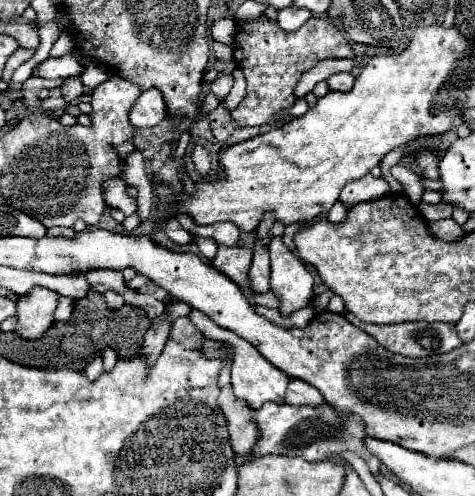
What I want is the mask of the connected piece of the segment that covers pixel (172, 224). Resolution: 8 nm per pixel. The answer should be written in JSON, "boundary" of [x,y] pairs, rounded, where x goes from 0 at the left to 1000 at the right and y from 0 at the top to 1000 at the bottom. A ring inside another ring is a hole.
{"boundary":[[[354,442],[345,450],[345,466],[349,466],[354,482],[366,486],[366,490],[375,490],[375,494],[392,494],[392,490],[413,486],[413,478],[404,470],[396,470],[396,466],[383,462],[383,454],[375,450],[375,442]]]}

